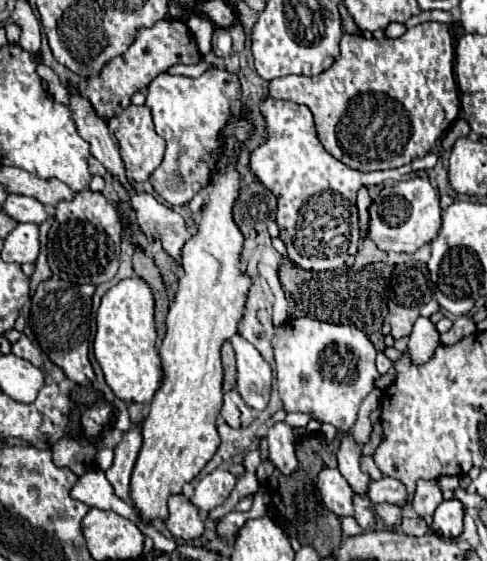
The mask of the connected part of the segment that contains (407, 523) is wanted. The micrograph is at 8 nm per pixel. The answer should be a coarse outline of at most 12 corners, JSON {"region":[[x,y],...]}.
{"region":[[420,516],[404,518],[402,532],[408,536],[424,536],[430,530]]}

